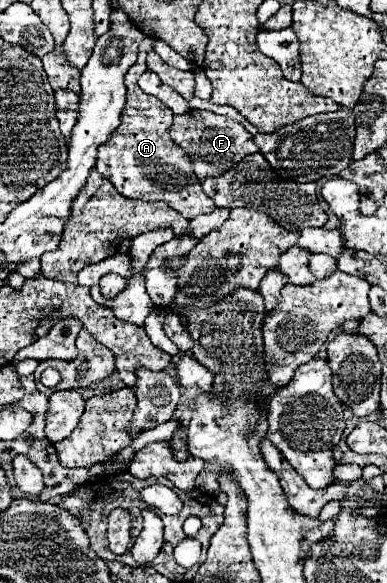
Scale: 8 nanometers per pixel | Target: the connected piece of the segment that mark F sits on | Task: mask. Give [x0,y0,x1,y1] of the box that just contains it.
[169,110,259,180]

